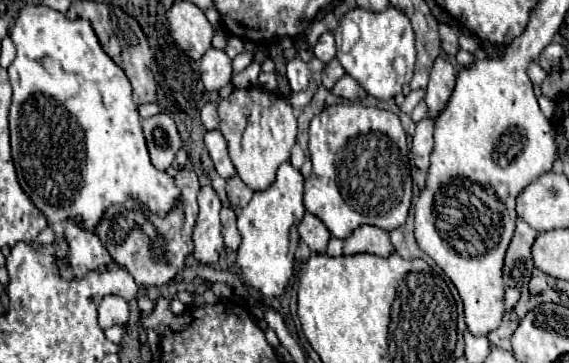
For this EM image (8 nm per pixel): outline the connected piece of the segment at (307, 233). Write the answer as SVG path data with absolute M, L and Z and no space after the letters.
M305 213L303 221L299 225L299 235L301 235L301 241L317 253L323 253L323 249L327 249L327 243L331 239L331 233L325 227L325 223L311 213Z

